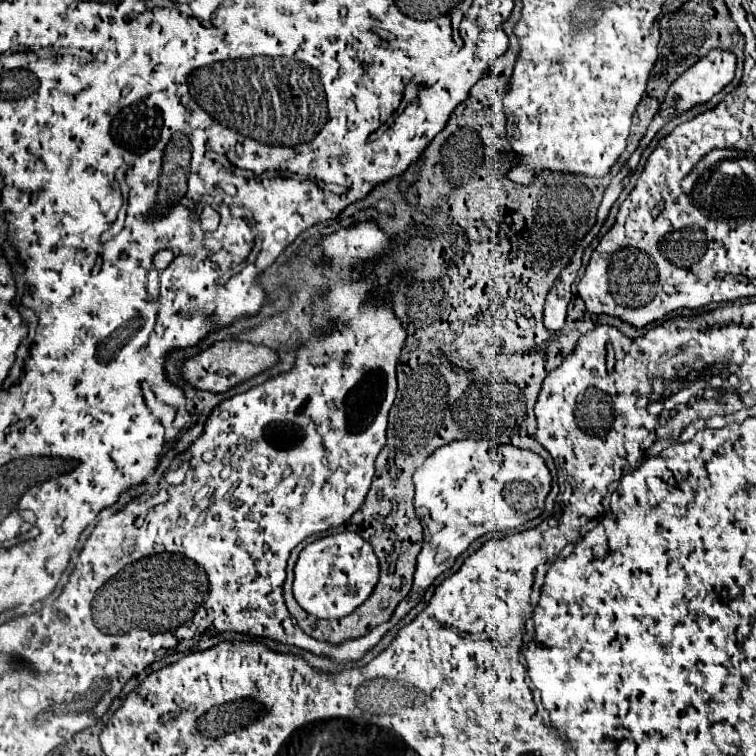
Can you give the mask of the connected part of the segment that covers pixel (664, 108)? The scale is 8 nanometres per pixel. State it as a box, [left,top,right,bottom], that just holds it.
[659,50,735,126]

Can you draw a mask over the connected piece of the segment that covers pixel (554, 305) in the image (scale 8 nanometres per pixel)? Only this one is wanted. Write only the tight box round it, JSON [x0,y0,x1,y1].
[543,296,571,332]

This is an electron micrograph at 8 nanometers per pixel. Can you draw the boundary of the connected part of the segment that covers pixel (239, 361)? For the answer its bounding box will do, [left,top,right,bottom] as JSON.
[183,340,279,392]

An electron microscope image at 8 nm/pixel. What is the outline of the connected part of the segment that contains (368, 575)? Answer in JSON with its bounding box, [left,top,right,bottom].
[293,532,379,618]

